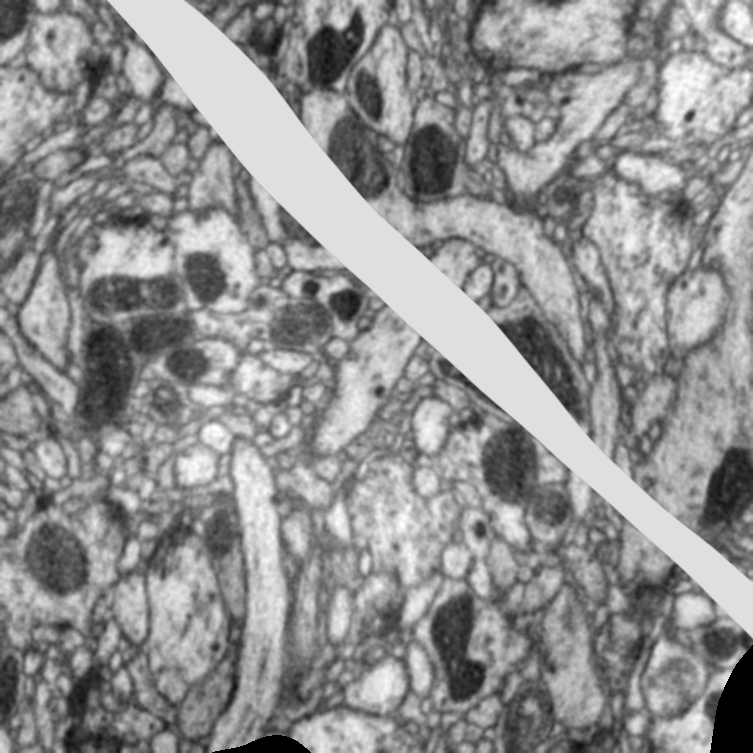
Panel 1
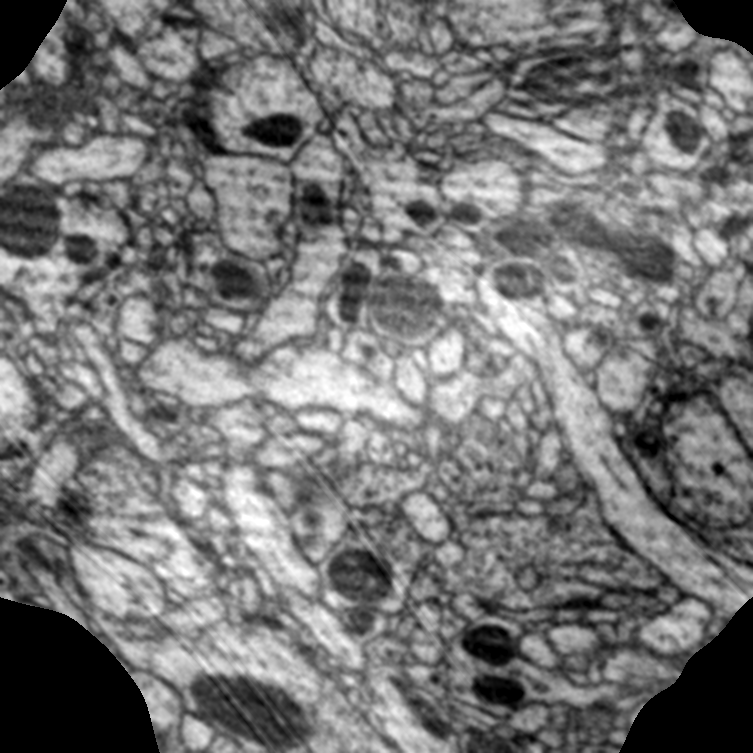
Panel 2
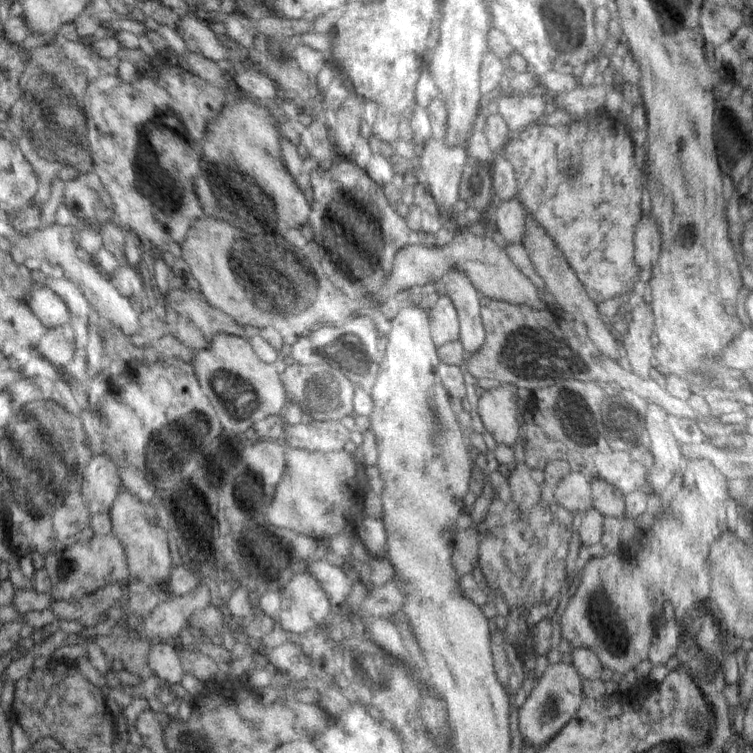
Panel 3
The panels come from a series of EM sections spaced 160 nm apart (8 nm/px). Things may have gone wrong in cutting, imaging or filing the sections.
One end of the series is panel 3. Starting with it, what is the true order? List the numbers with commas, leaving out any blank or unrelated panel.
3, 1, 2

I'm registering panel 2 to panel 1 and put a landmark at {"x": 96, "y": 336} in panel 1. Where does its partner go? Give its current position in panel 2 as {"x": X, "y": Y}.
{"x": 564, "y": 209}

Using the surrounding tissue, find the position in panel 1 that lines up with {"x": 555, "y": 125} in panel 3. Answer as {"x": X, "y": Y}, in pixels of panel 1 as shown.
{"x": 647, "y": 183}

